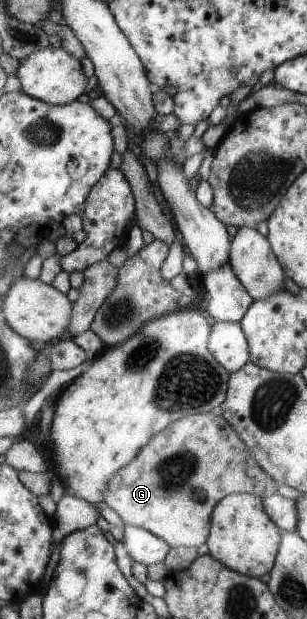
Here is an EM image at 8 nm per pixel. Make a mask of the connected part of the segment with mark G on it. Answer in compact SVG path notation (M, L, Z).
M205 412L177 420L165 433L141 451L141 457L127 468L120 469L110 480L104 505L113 509L125 524L148 529L162 537L171 547L201 547L212 532L212 515L217 504L231 494L255 494L266 498L277 494L278 483L260 466L253 452L237 430L223 417Z

